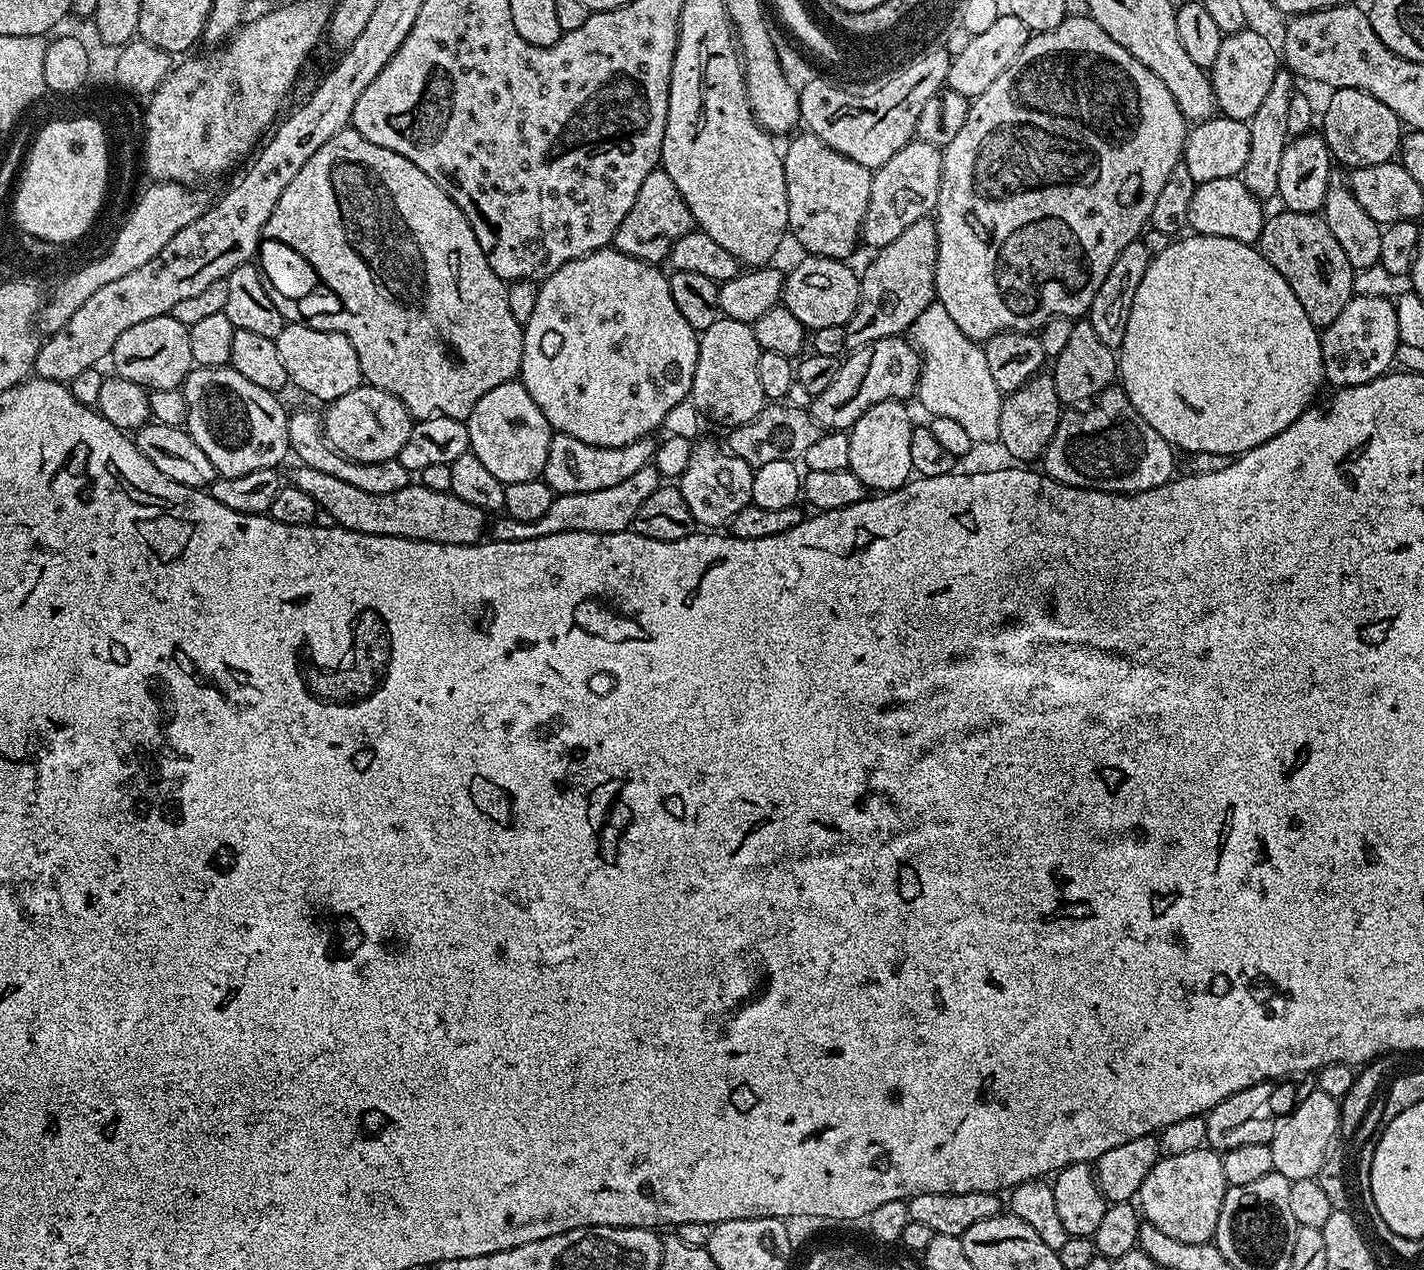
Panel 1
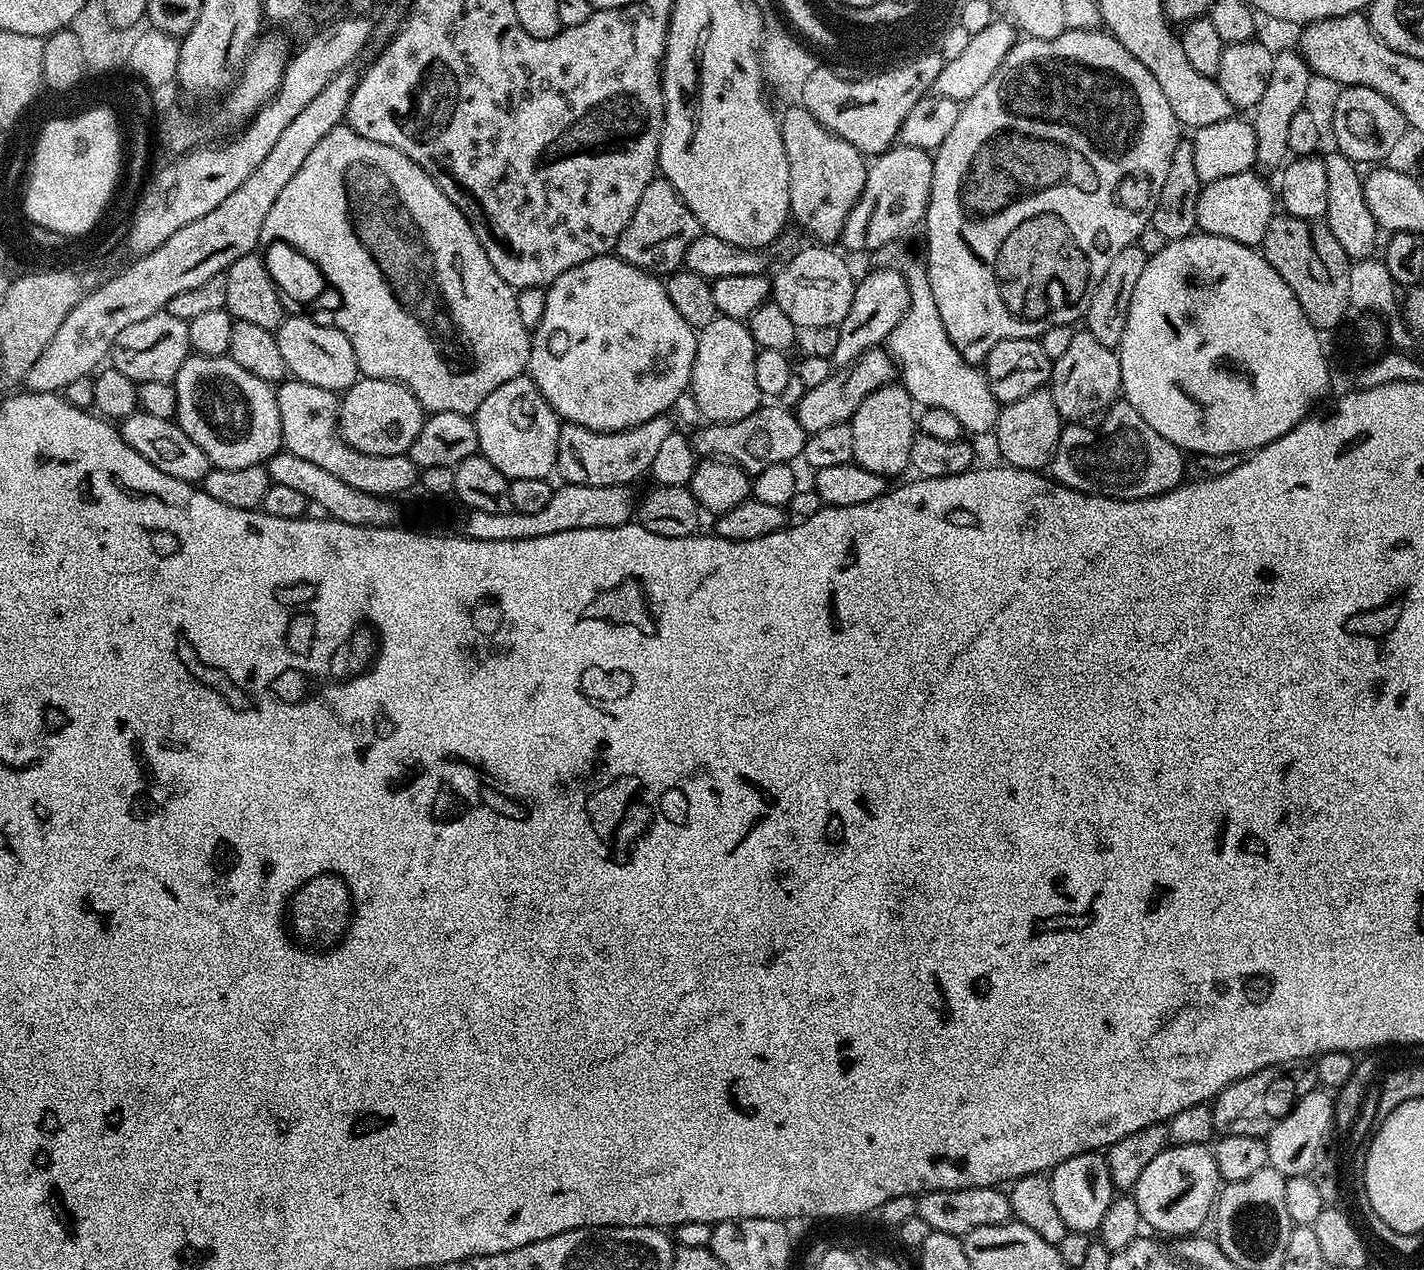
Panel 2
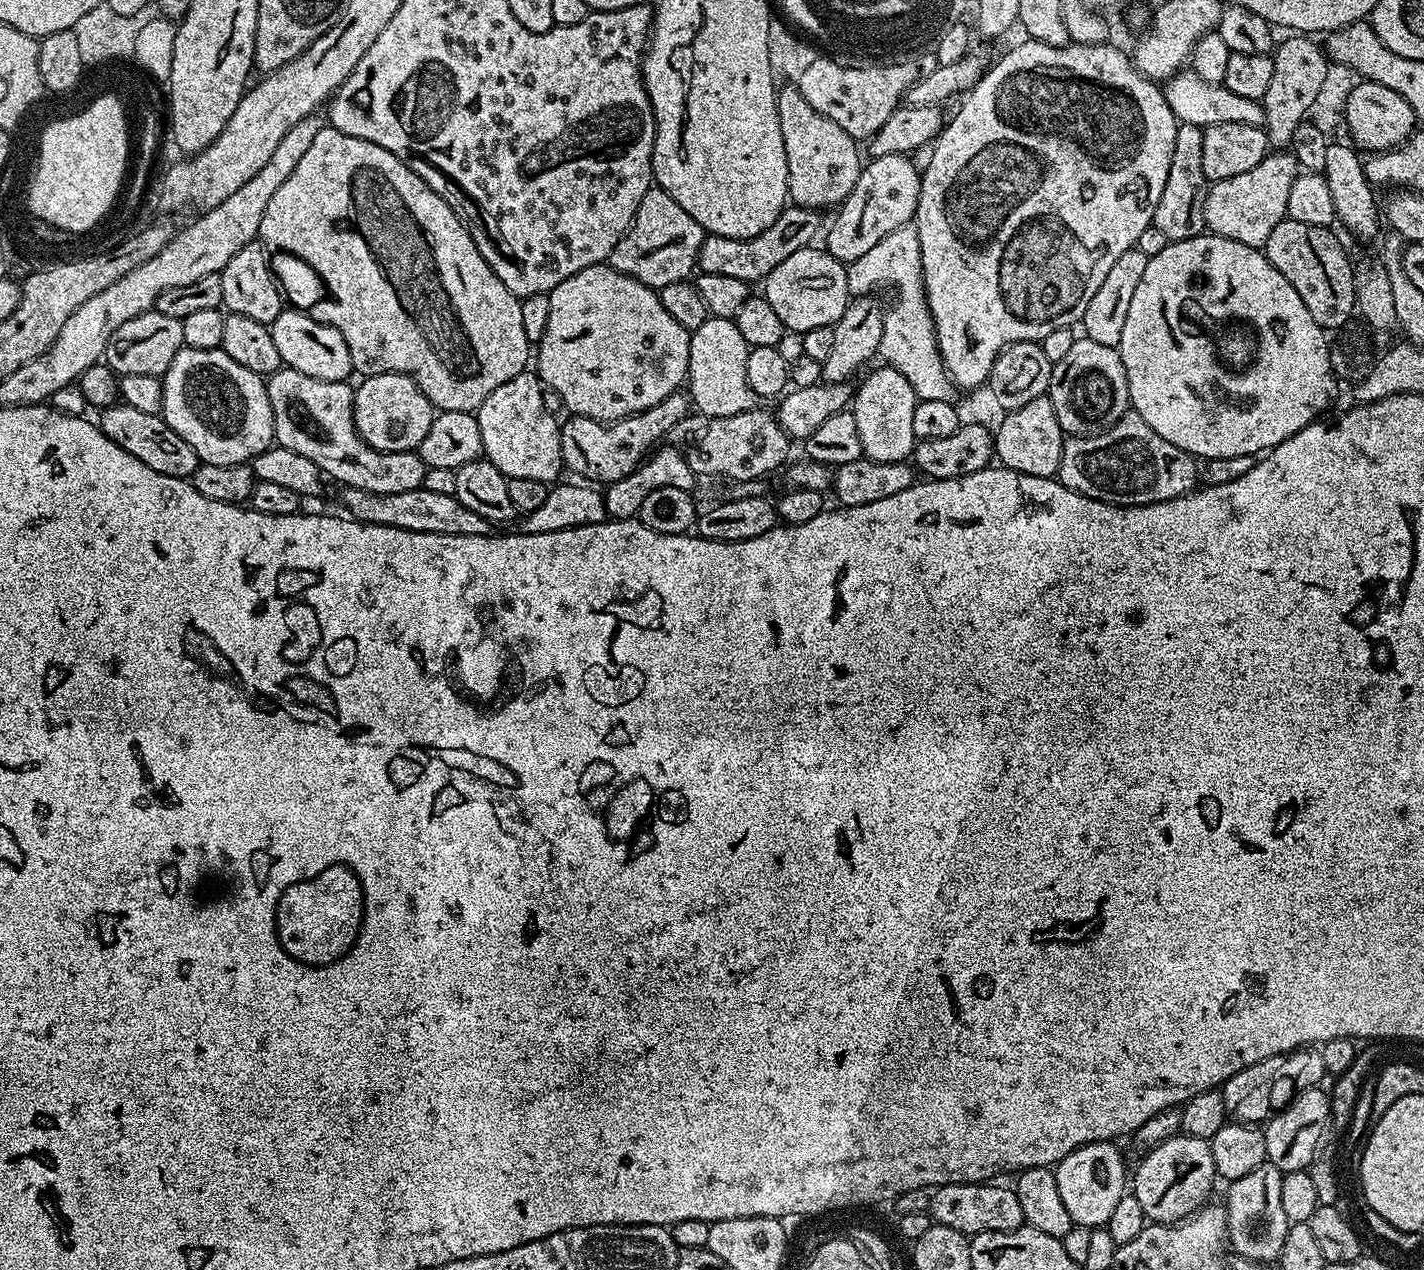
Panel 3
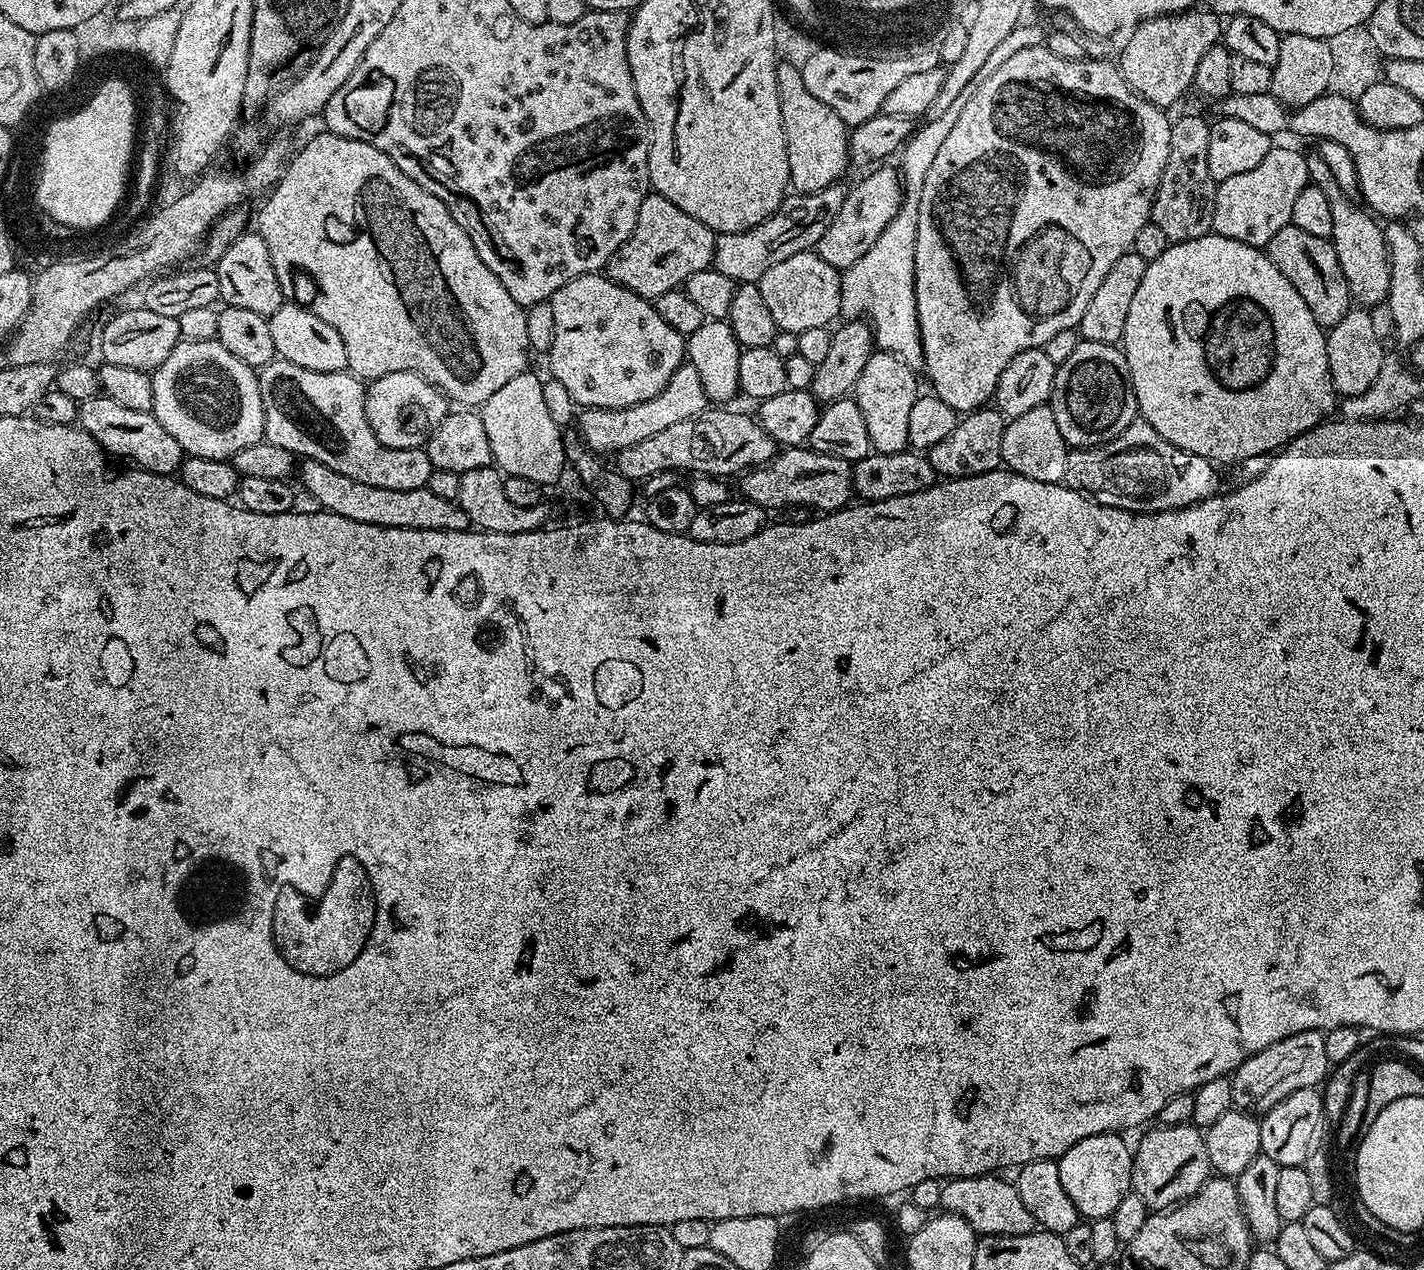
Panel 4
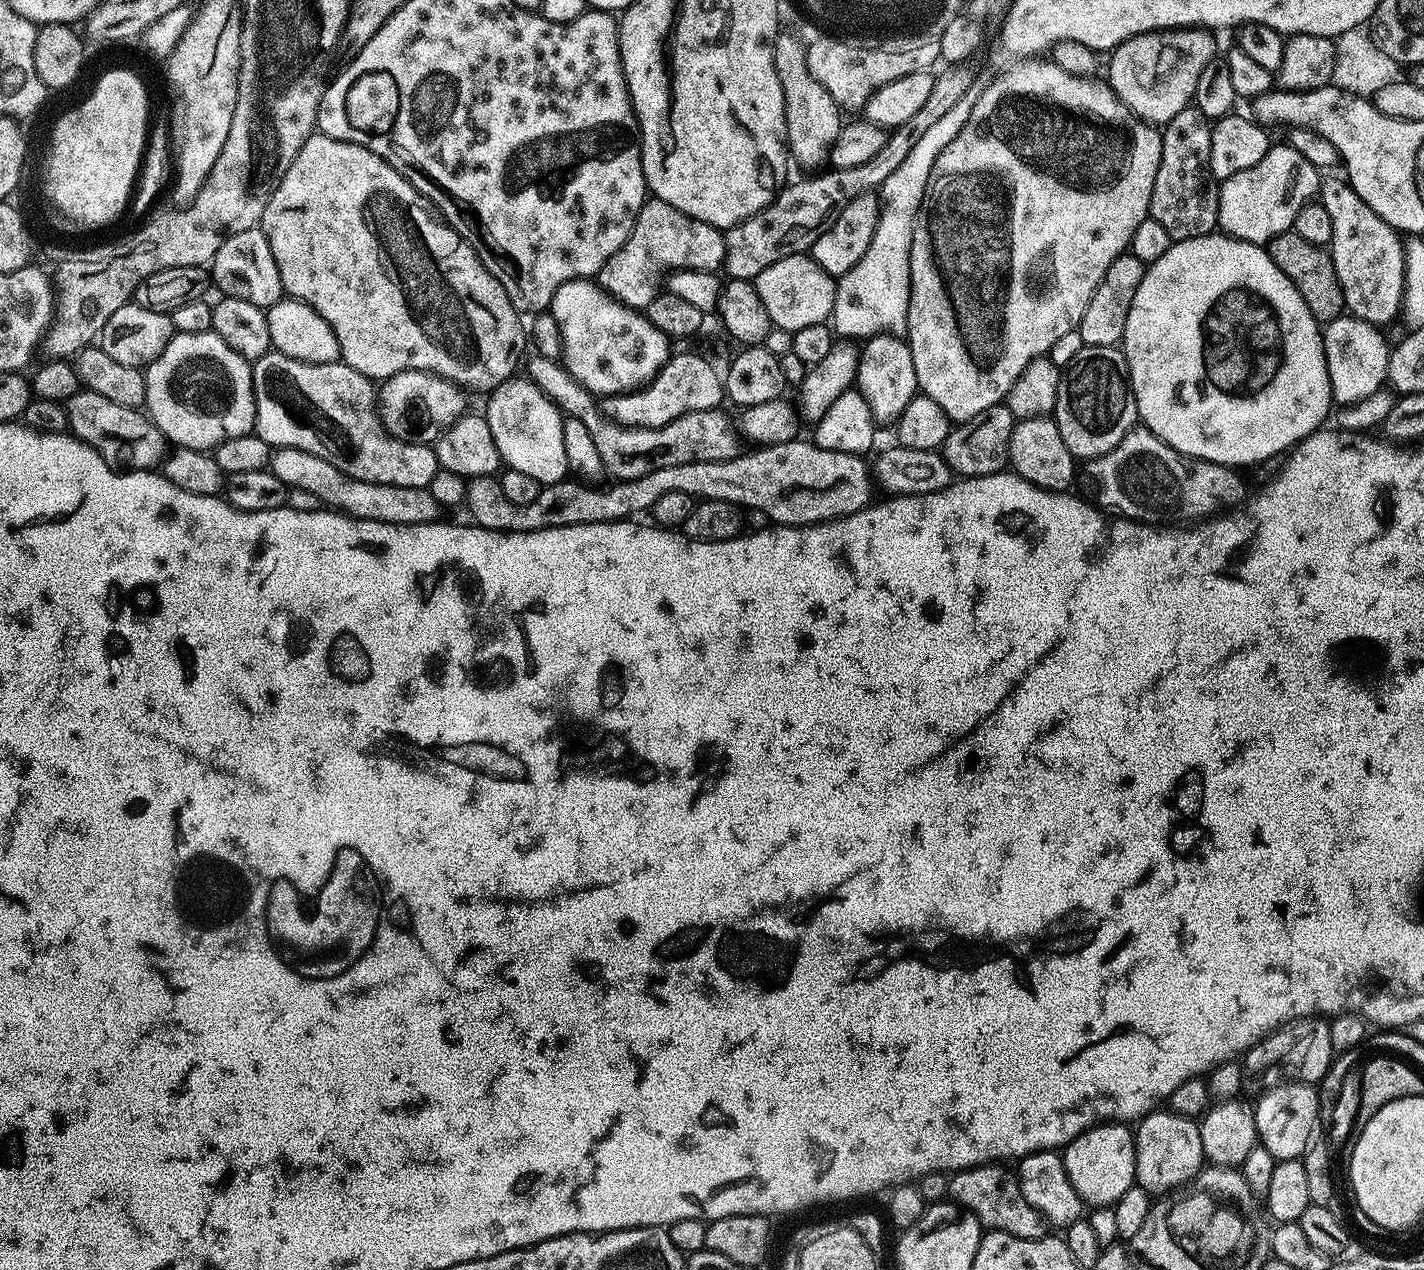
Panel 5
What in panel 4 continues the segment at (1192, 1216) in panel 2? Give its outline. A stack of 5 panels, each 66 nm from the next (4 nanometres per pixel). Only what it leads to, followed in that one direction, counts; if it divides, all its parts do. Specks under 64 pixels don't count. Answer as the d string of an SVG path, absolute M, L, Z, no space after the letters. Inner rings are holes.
M1191 1123L1178 1126L1152 1126L1148 1133L1140 1140L1140 1145L1135 1145L1132 1154L1132 1191L1146 1202L1152 1212L1163 1212L1175 1208L1183 1200L1188 1200L1210 1178L1208 1155L1204 1145L1204 1132Z

